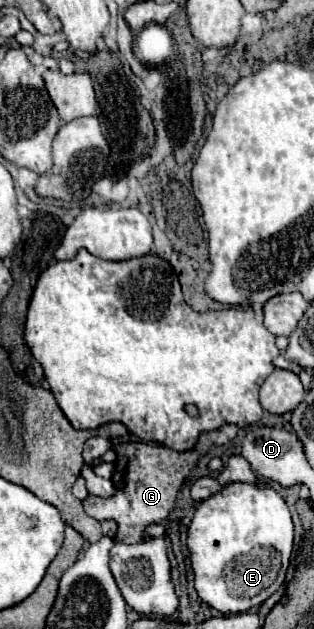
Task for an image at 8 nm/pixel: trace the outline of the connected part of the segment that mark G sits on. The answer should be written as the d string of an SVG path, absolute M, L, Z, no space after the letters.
M224 425L216 431L206 431L198 437L196 445L188 451L174 451L158 443L142 443L142 441L126 441L116 443L116 471L114 471L114 485L116 493L108 499L88 495L82 505L86 515L94 517L96 521L112 519L118 525L116 541L120 543L140 543L146 539L146 527L152 523L160 523L168 517L174 507L176 495L182 487L184 477L196 465L196 461L206 455L210 449L220 447L236 437L238 429L234 425Z

